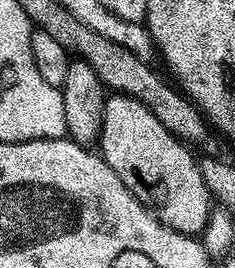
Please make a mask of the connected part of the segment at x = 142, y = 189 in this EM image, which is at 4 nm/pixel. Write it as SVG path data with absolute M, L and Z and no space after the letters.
M108 95L101 142L103 159L167 227L198 237L211 217L213 197L202 176L200 161L191 152L194 151L157 120L153 109L131 96Z

